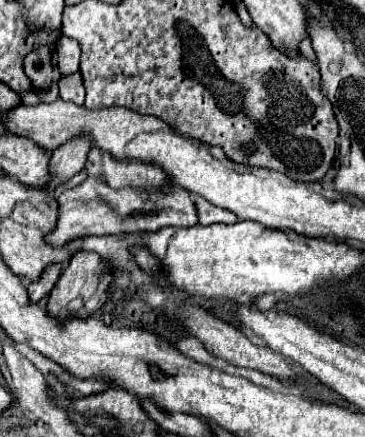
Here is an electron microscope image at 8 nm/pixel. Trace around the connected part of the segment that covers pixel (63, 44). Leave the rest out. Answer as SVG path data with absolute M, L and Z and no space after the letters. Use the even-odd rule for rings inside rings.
M61 34L57 42L57 54L59 54L59 70L61 74L73 74L79 70L79 44L75 44L71 38Z

